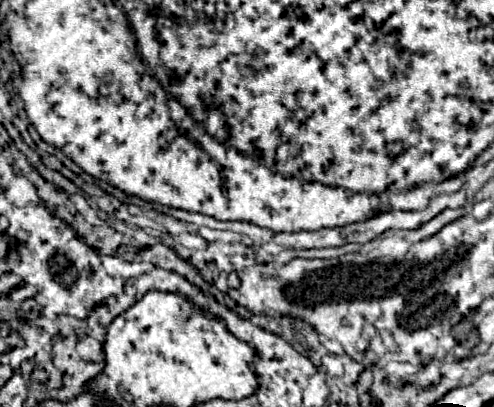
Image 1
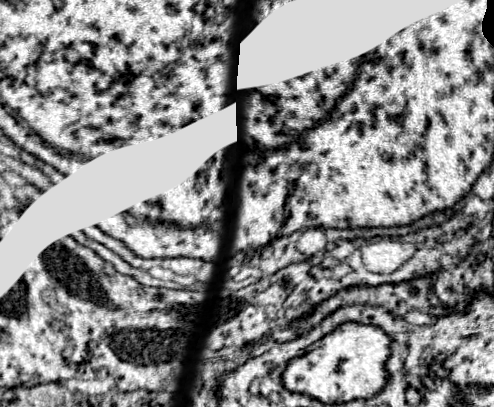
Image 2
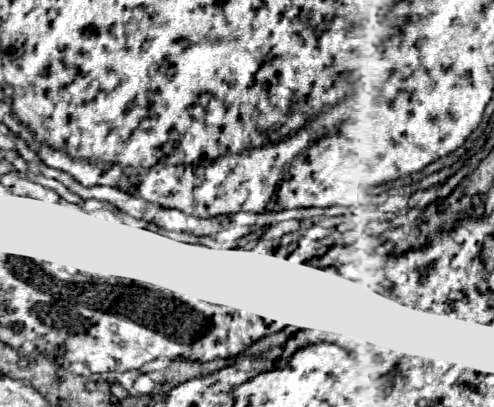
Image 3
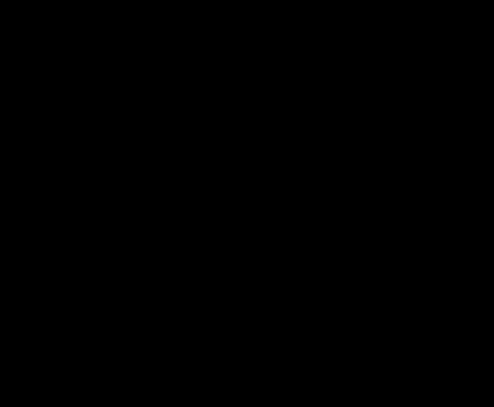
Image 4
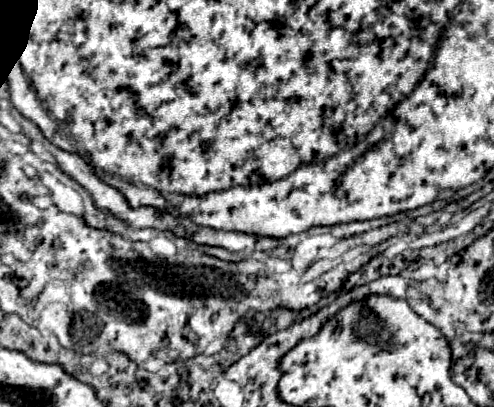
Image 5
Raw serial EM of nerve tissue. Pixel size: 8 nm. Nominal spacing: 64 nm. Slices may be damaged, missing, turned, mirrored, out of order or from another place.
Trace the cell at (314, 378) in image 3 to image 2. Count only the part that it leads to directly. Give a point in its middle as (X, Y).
(348, 365)

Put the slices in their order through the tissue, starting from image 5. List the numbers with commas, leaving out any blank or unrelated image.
5, 1, 3, 2

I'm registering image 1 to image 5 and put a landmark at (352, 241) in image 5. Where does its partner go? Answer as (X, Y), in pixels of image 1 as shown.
(204, 232)

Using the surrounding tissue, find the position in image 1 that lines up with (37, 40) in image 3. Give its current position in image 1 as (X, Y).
(477, 65)

